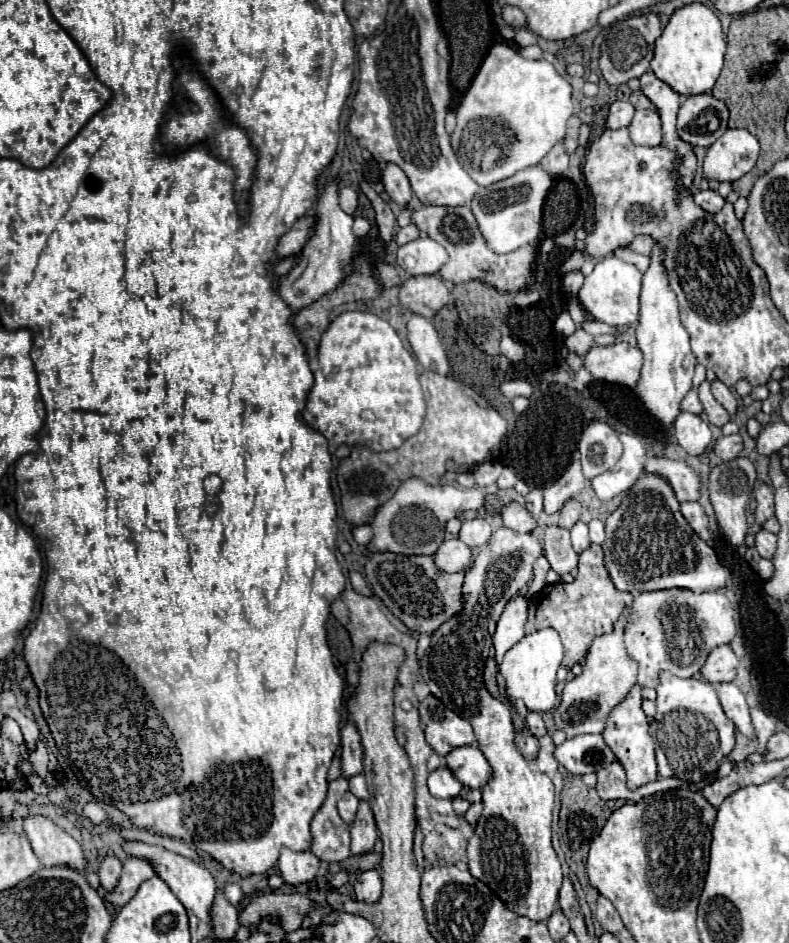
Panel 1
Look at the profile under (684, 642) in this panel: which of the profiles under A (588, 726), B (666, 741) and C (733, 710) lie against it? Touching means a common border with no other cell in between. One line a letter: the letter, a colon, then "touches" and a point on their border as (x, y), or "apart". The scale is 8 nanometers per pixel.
A: touches (626, 651)
B: touches (673, 675)
C: apart

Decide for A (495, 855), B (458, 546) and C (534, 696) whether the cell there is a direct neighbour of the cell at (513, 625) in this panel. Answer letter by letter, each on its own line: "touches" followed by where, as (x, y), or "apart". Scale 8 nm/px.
A: touches (500, 615)
B: apart
C: touches (510, 647)

